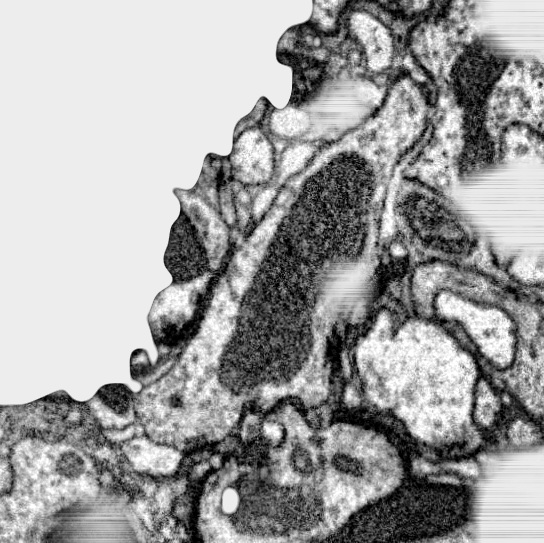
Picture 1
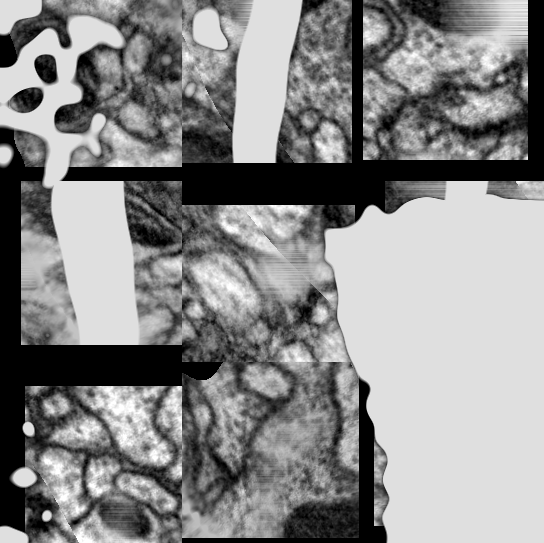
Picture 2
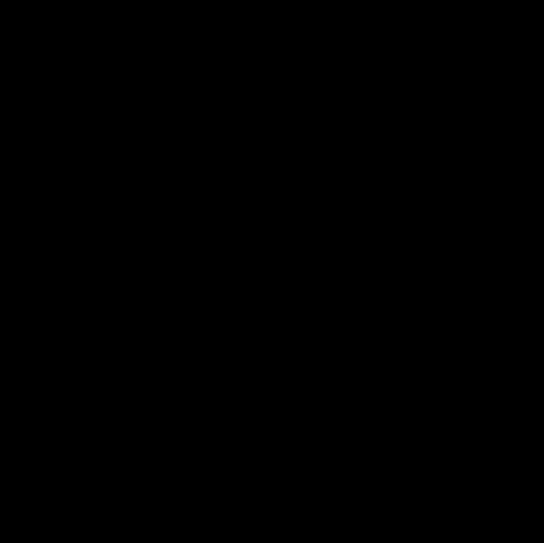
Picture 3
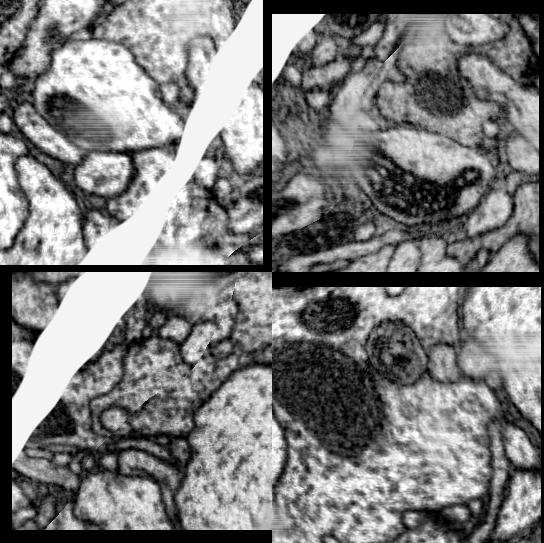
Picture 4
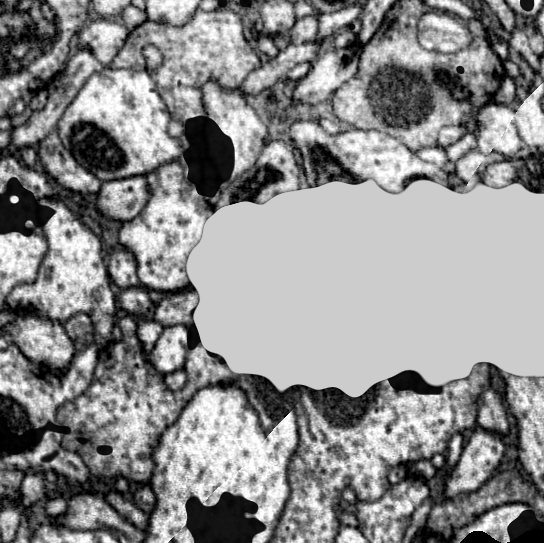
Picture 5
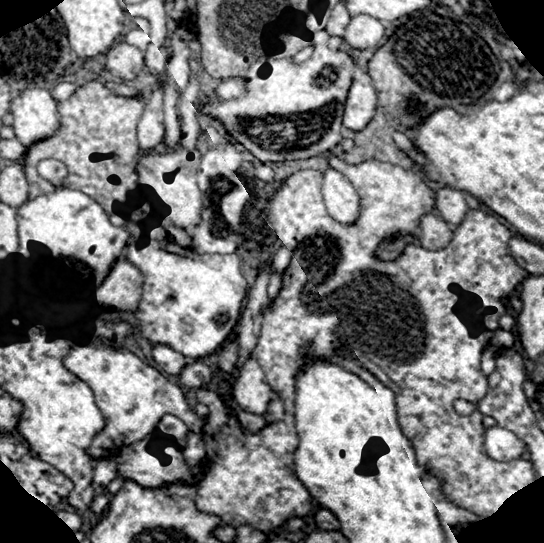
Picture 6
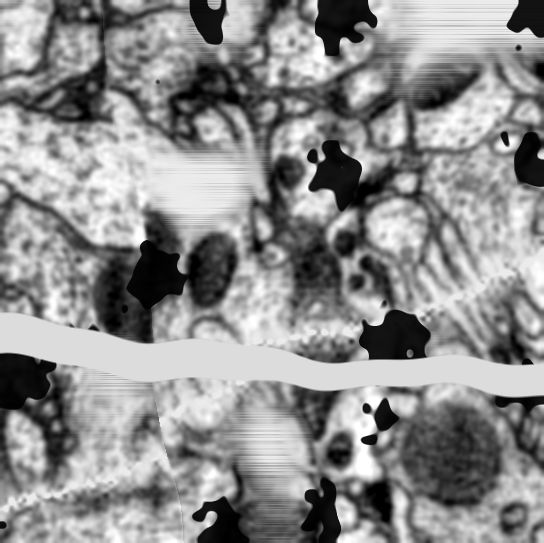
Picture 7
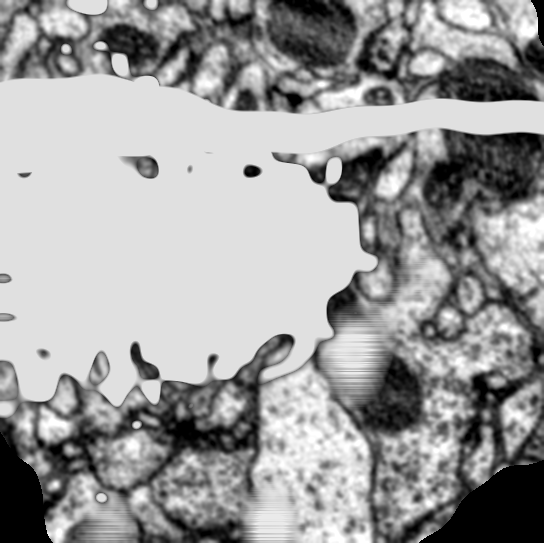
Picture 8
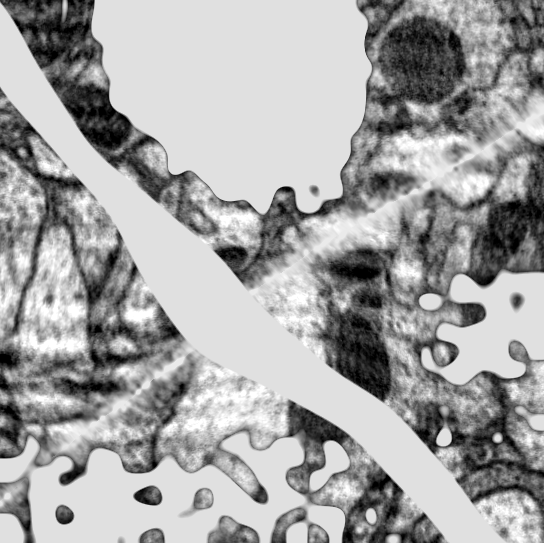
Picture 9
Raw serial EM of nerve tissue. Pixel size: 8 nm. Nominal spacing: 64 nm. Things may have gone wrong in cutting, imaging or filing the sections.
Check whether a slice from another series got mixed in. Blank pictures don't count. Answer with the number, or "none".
1

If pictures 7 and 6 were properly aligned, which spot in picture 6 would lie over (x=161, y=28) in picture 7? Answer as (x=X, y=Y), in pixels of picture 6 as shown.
(x=225, y=501)

